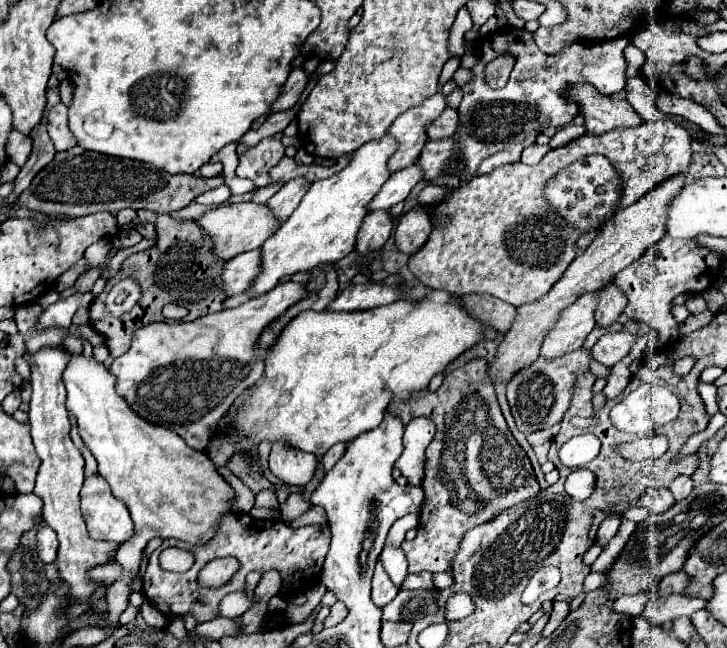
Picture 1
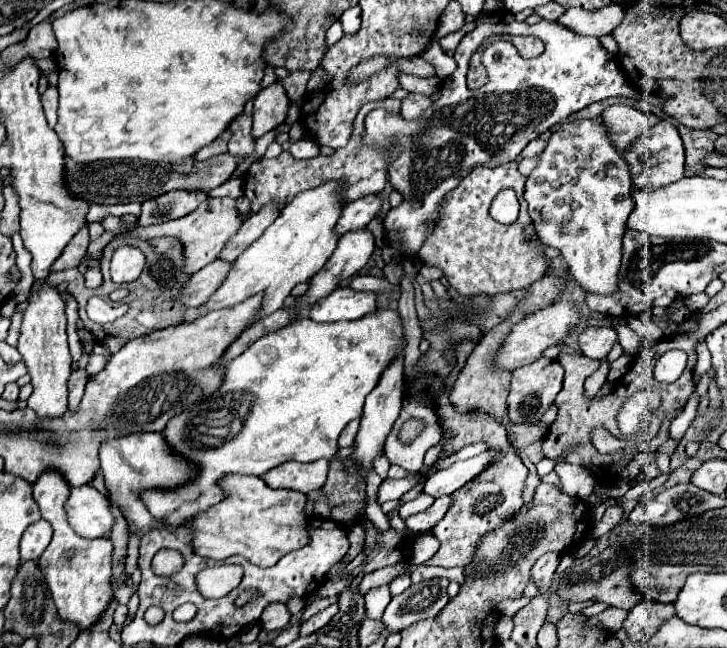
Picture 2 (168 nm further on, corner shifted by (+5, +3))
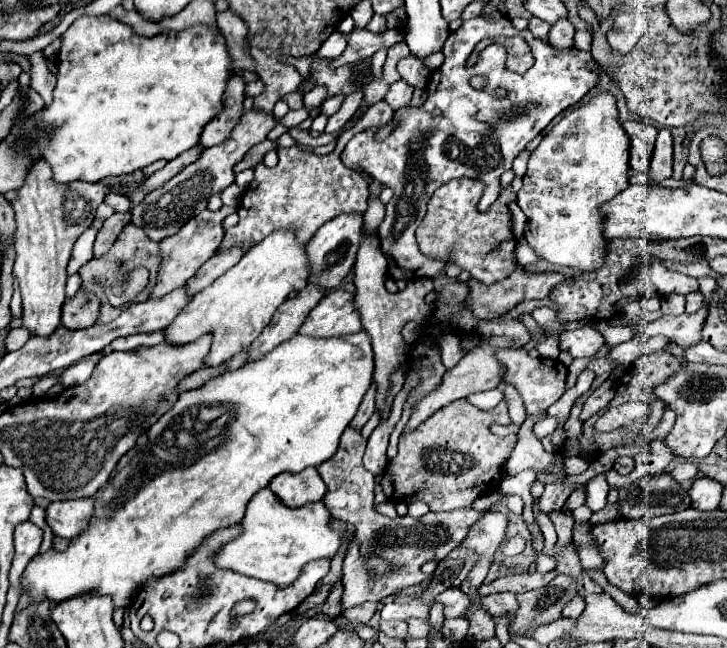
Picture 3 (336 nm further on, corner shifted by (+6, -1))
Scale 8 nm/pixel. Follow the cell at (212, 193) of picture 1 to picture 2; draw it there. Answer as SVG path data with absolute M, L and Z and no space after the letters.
M244 178L228 180L222 186L210 190L210 196L232 196L232 198L238 198L238 196L242 196L242 186L244 186Z

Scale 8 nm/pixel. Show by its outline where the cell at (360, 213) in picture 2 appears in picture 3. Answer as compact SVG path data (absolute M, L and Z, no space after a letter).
M349 212L349 214L341 214L333 220L329 220L325 226L321 226L317 230L317 234L307 242L307 254L309 254L309 262L311 262L309 282L321 284L325 288L339 286L339 282L353 268L359 244L363 240L363 226L365 226L363 214Z

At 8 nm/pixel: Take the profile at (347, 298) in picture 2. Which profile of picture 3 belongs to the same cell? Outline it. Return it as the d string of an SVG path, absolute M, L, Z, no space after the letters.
M329 290L307 316L299 334L327 338L327 336L341 336L353 334L361 330L361 316L355 308L353 294L347 290Z

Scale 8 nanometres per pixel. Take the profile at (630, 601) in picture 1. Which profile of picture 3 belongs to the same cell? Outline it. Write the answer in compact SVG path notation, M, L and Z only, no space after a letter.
M577 596L577 598L573 598L573 600L563 608L563 616L567 616L567 618L579 618L583 610L585 610L585 600L583 600L581 596Z

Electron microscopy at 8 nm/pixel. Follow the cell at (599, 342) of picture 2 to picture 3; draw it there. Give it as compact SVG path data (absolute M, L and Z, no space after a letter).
M583 326L561 336L559 348L567 350L573 358L593 358L605 346L605 338L599 330Z

